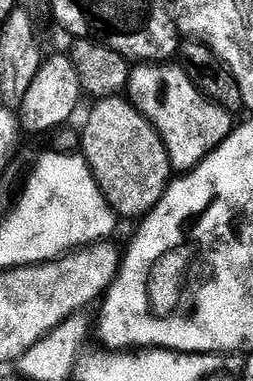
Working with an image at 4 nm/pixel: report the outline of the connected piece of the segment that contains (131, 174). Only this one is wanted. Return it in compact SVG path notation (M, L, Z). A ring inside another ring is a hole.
M109 96L93 106L82 132L81 155L86 157L86 164L115 213L119 217L144 218L158 205L171 182L168 150L152 122L129 99Z

